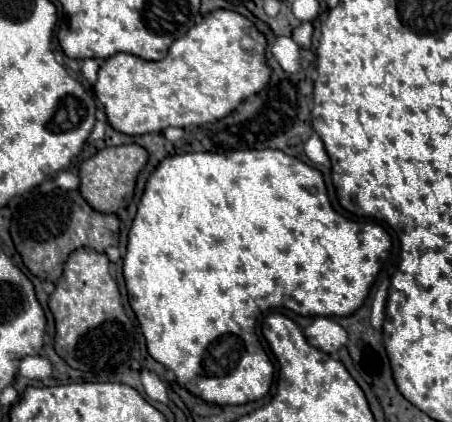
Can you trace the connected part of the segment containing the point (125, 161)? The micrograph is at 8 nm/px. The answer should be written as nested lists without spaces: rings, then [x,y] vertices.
[[[140,144],[104,148],[80,164],[80,192],[98,212],[118,212],[134,198],[136,178],[148,162],[148,152]]]

